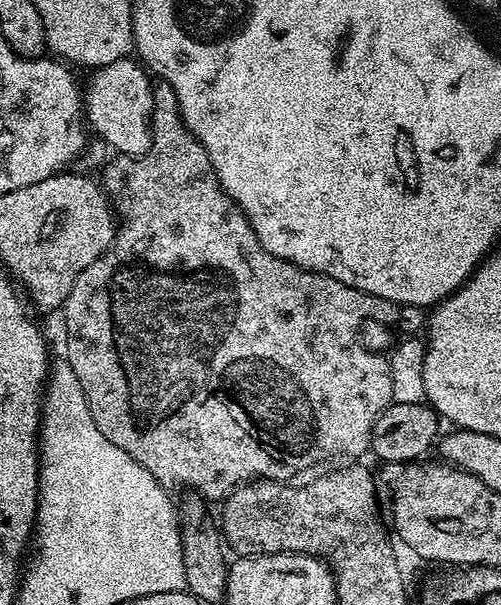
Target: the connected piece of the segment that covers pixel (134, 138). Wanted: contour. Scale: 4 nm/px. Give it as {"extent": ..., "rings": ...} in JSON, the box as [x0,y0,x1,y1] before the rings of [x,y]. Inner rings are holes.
{"extent":[83,57,155,157],"rings":[[[126,57],[106,67],[98,67],[90,75],[93,76],[90,77],[89,84],[84,84],[83,87],[83,115],[92,134],[94,131],[107,146],[114,147],[117,155],[134,157],[146,155],[149,152],[149,146],[153,143],[151,120],[153,118],[155,83],[150,72],[136,58]]]}

